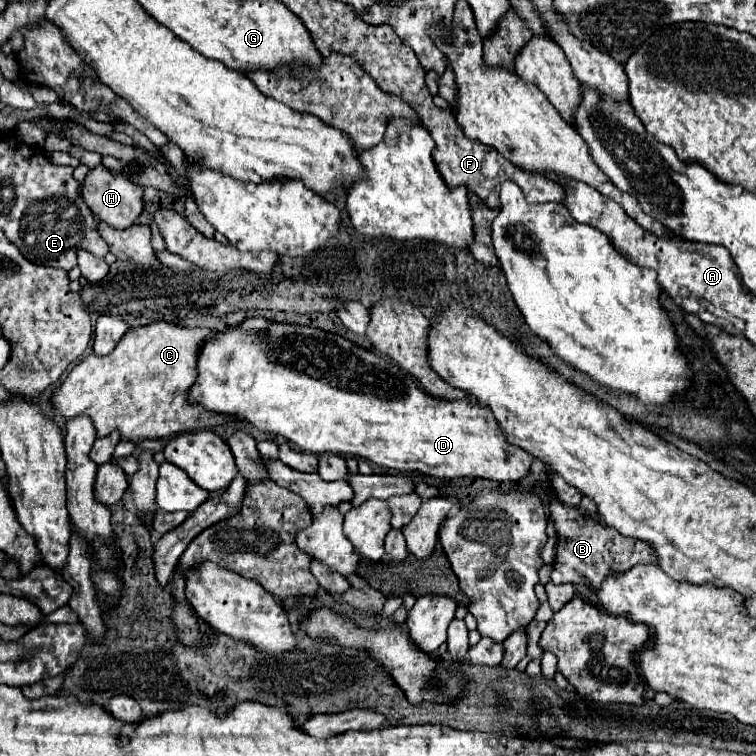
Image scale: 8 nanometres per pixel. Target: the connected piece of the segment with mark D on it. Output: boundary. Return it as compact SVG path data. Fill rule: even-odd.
M249 317L243 323L239 323L237 327L229 327L223 331L215 331L215 337L205 341L201 345L201 353L197 353L197 381L193 383L193 387L187 393L187 401L191 405L203 405L203 409L213 411L213 413L221 413L221 415L235 415L239 419L243 419L245 423L257 427L263 433L271 433L271 435L279 435L289 439L291 443L295 443L299 449L309 451L309 453L333 453L333 455L341 455L341 457L363 457L375 465L387 467L387 469L395 469L401 473L423 473L423 475L433 475L433 477L445 477L445 479L453 479L453 477L483 477L483 479L493 479L493 481L519 481L521 477L525 477L525 473L529 471L533 457L521 449L517 449L515 445L509 445L501 433L501 429L497 429L497 419L493 417L491 409L487 405L481 405L477 399L467 397L467 399L459 399L459 401L439 401L427 393L423 393L417 383L413 381L411 375L407 375L395 361L391 361L385 355L375 355L373 351L367 351L359 345L355 345L353 341L339 337L339 335L329 335L327 331L319 331L317 327L311 325L291 325L291 323L277 323L271 321L267 317Z

